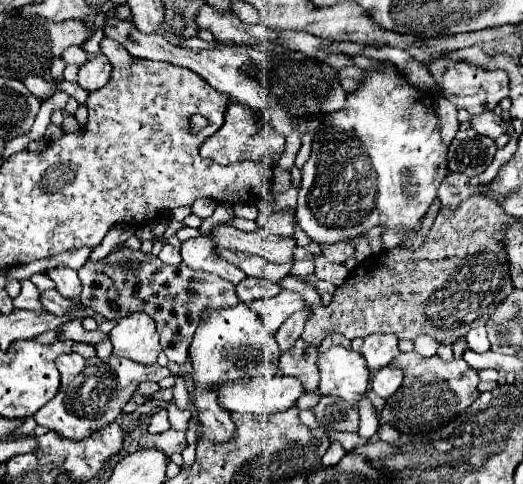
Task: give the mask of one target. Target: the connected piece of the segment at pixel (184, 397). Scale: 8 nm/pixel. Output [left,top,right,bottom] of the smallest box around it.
[173,378,193,410]

